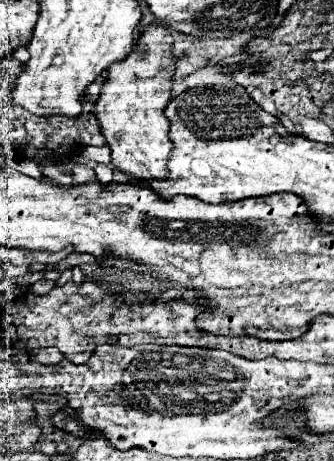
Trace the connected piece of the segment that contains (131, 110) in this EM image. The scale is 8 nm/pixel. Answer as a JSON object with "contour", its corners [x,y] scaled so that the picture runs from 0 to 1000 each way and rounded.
{"contour":[[[455,50],[407,89],[389,119],[365,137],[341,137],[323,150],[317,180],[281,228],[281,249],[305,275],[305,289],[335,323],[335,358],[419,393],[491,388],[503,367],[503,336],[515,328],[515,306],[503,302],[509,267],[491,249],[491,232],[515,202],[521,163],[521,119],[515,119],[515,76],[497,59]]]}

